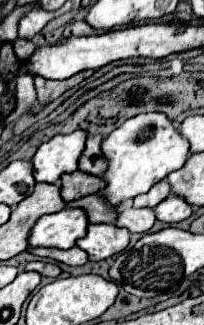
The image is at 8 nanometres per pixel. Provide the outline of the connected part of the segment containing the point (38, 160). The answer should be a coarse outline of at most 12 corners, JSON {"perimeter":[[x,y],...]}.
{"perimeter":[[78,128],[44,142],[34,154],[36,182],[78,170],[88,132]]}

